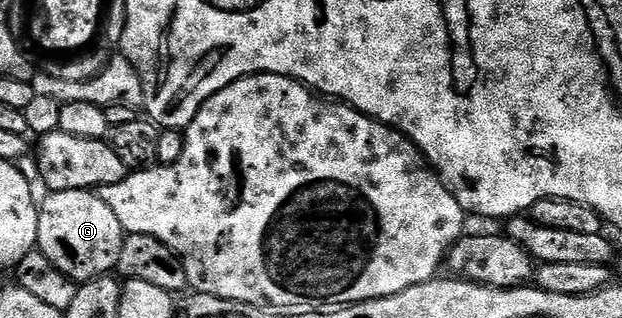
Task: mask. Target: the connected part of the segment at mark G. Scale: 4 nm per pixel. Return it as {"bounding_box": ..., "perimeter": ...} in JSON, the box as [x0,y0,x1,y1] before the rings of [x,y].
{"bounding_box":[36,190,127,284],"perimeter":[[[55,190],[46,195],[45,203],[40,203],[37,212],[36,249],[39,253],[47,256],[47,260],[51,260],[51,264],[55,264],[59,272],[63,272],[78,284],[116,271],[119,252],[127,235],[119,224],[119,216],[115,216],[115,212],[111,212],[111,208],[103,204],[100,193],[91,190]]]}

